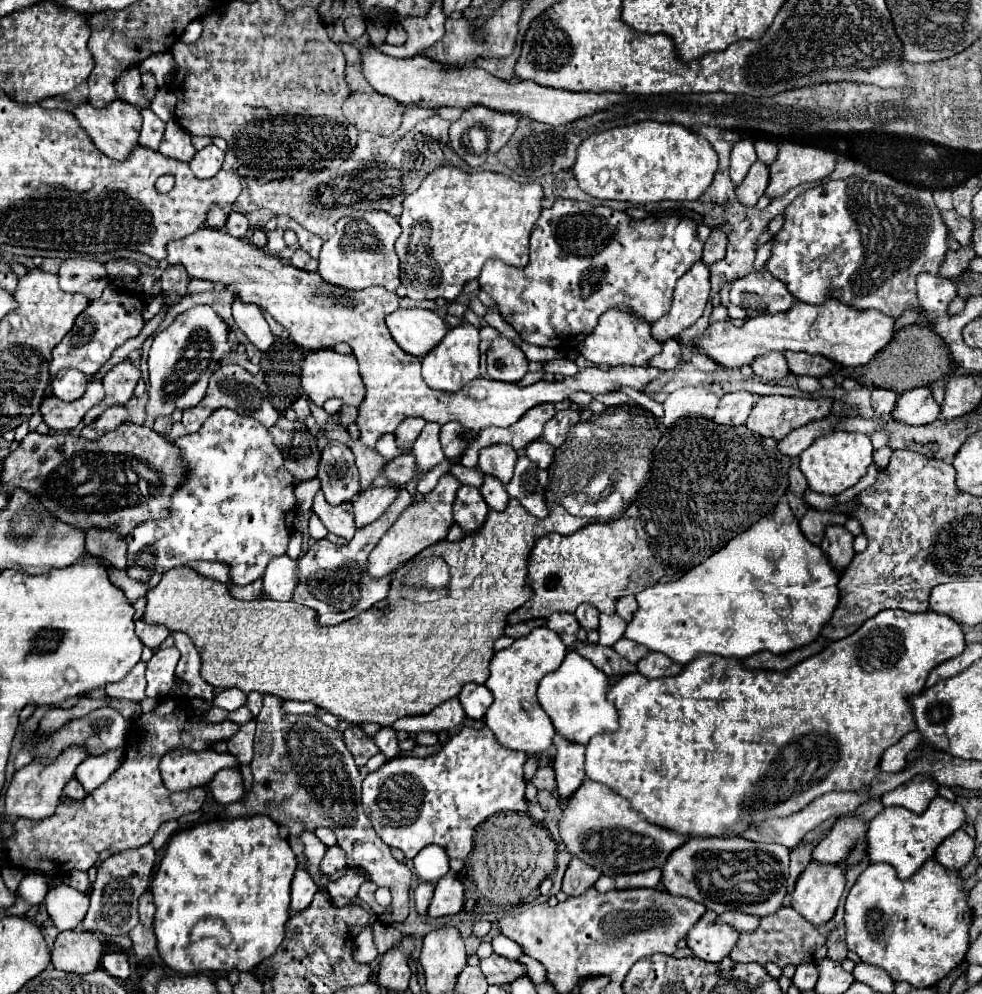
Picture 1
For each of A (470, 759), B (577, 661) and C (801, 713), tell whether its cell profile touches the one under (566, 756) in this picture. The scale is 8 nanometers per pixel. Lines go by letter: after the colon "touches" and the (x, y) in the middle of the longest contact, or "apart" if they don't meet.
A: apart
B: touches (570, 741)
C: touches (584, 762)

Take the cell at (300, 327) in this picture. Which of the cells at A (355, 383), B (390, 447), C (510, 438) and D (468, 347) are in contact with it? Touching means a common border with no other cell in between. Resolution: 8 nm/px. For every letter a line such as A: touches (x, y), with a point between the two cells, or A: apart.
A: touches (359, 371)
B: touches (380, 437)
C: touches (515, 421)
D: touches (439, 389)

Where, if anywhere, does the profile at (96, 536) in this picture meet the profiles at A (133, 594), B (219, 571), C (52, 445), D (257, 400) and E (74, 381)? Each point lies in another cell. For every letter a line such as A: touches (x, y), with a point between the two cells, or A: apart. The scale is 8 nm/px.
A: touches (112, 566)
B: apart
C: touches (106, 529)
D: apart
E: apart

